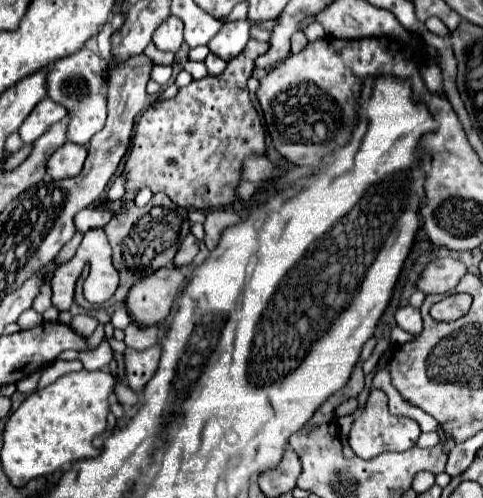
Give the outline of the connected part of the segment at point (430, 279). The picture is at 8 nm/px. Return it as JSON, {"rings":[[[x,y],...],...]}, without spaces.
{"rings":[[[438,258],[430,262],[420,278],[416,280],[416,290],[424,294],[444,294],[452,290],[464,276],[466,266],[456,258]]]}

